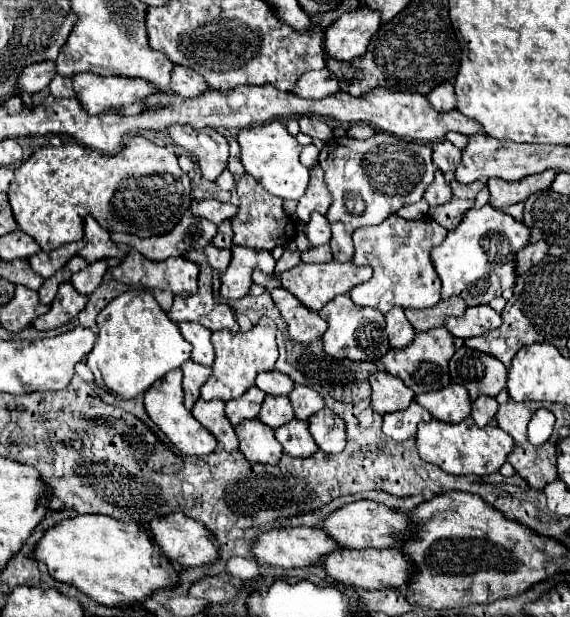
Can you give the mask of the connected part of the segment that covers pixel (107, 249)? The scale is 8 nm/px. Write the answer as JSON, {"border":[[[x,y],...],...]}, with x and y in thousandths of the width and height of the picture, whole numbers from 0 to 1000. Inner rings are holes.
{"border":[[[149,352],[149,384],[146,384],[146,404],[139,407],[142,417],[149,417],[156,426],[191,417],[216,420],[219,410],[195,391],[191,374],[181,371],[163,352]]]}

